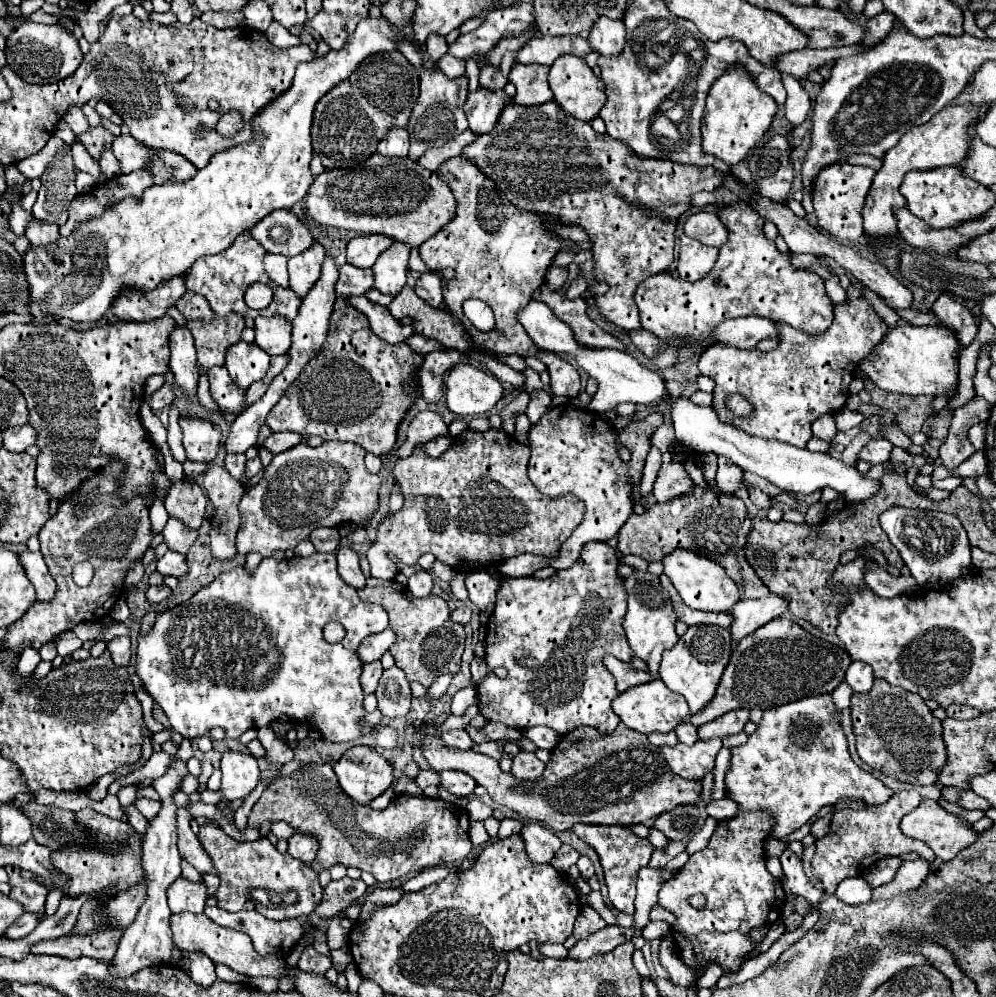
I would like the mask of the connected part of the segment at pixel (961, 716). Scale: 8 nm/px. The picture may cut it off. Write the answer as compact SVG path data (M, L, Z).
M948 706L948 708L946 708L946 712L948 712L948 716L950 716L950 718L958 718L958 720L970 720L970 718L980 716L980 712L978 712L978 710L968 708L968 706Z

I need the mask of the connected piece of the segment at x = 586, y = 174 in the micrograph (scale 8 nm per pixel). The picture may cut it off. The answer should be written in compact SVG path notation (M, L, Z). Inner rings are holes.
M558 102L540 106L506 106L498 126L490 134L480 134L476 142L466 146L464 158L478 164L496 186L508 196L512 204L526 210L556 214L564 224L580 224L594 242L596 278L610 284L604 296L596 296L600 312L624 330L640 328L640 314L634 302L638 286L660 272L666 272L674 260L674 230L676 220L690 208L690 196L702 190L716 190L726 174L710 166L690 166L658 158L638 158L624 142L608 134L596 134L588 122L568 116Z

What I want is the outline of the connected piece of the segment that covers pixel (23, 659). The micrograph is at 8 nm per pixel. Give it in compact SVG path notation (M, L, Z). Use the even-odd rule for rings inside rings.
M28 648L28 650L22 650L22 654L20 654L20 660L18 660L18 682L22 682L22 680L26 680L28 676L32 676L32 672L34 672L34 668L36 668L36 664L40 662L40 654L38 654L38 650L34 650L34 648Z

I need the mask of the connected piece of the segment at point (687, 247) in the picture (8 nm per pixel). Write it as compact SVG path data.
M682 236L676 270L684 280L696 282L696 280L704 278L706 274L710 274L716 258L718 258L718 248L712 248L698 240Z

